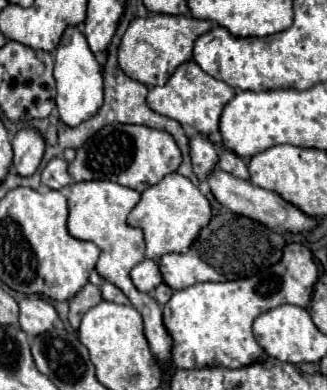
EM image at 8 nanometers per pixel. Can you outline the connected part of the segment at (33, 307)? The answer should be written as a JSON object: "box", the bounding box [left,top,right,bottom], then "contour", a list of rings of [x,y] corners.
{"box":[20,297,56,337],"contour":[[[26,297],[20,301],[20,327],[28,337],[38,337],[52,331],[56,319],[56,309],[44,299]]]}

